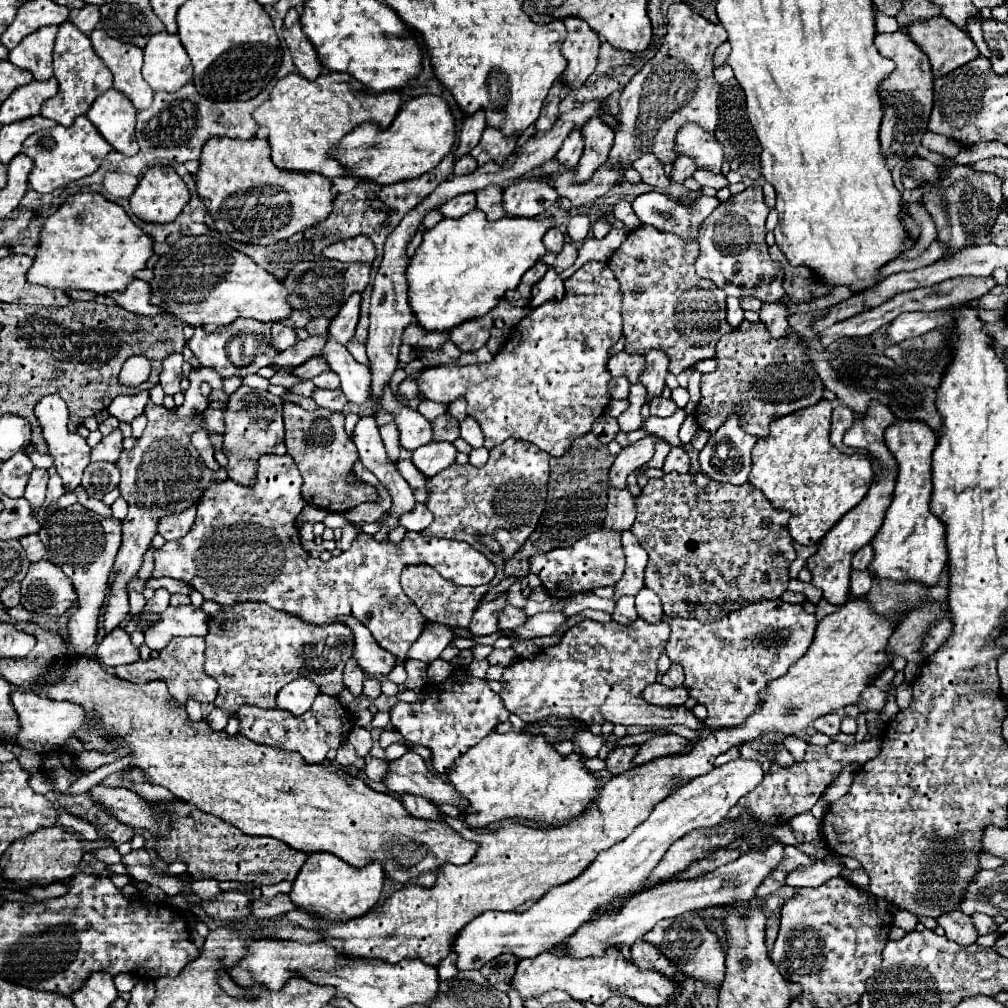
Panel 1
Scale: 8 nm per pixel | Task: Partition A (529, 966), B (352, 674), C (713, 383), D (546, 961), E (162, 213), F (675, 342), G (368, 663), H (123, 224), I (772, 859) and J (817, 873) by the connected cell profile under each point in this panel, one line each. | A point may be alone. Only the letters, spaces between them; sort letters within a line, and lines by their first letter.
A D
B
C
E
F
G
H
I
J

